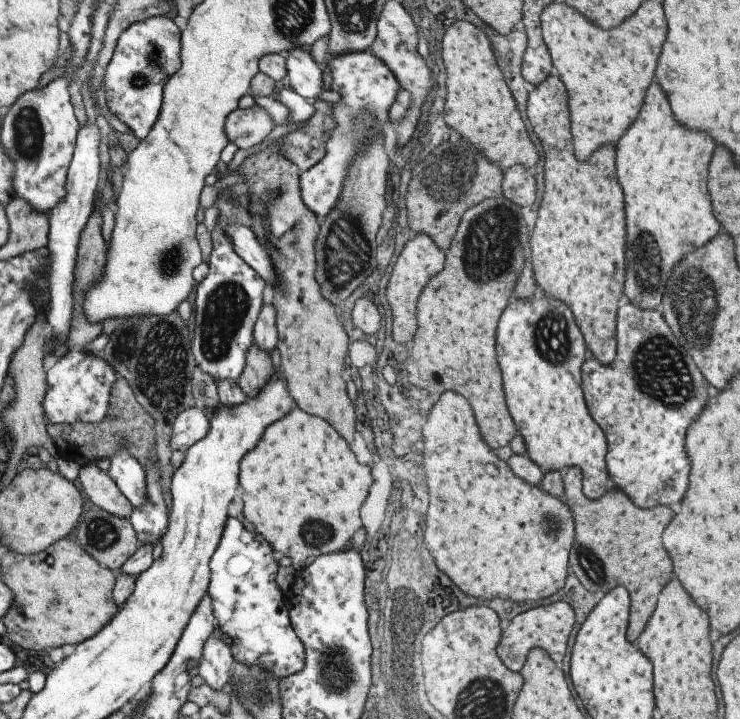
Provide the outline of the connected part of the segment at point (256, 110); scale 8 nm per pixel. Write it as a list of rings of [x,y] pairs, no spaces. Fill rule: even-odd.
[[[261,106],[237,108],[225,118],[225,138],[237,148],[251,148],[259,144],[273,128],[269,114]]]

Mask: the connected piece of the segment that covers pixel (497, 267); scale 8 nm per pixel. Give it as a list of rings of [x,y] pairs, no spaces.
[[[502,194],[478,202],[461,215],[451,244],[445,252],[443,268],[435,273],[419,293],[416,302],[416,329],[413,346],[405,361],[406,381],[427,390],[433,396],[453,391],[468,400],[483,442],[489,448],[508,446],[515,436],[516,426],[507,410],[502,378],[495,360],[495,328],[501,312],[507,306],[513,284],[523,268],[530,231],[525,224],[521,207],[509,202]]]

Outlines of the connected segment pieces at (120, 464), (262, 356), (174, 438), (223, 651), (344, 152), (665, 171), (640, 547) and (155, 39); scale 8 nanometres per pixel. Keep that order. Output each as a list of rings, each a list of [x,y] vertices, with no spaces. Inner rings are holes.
[[[117,447],[109,459],[109,470],[106,474],[121,492],[121,495],[131,504],[140,506],[145,499],[144,468],[129,455],[125,447]]]
[[[251,344],[247,349],[245,366],[238,376],[237,386],[241,388],[246,398],[253,398],[263,388],[271,372],[271,356],[261,348],[257,348],[255,344]]]
[[[197,407],[182,410],[172,424],[169,446],[171,450],[185,452],[189,446],[201,440],[208,430],[207,418]]]
[[[215,627],[213,634],[205,640],[201,650],[201,660],[197,666],[197,675],[211,690],[223,690],[230,679],[232,659],[229,645],[221,642],[221,630]]]
[[[368,50],[336,55],[327,60],[327,66],[331,74],[329,90],[337,92],[340,97],[335,103],[327,102],[331,106],[335,126],[325,142],[323,158],[299,175],[301,200],[317,218],[325,216],[337,204],[345,172],[353,156],[357,156],[357,152],[369,142],[369,138],[385,134],[391,122],[387,116],[389,106],[400,90],[393,74]]]
[[[651,84],[645,92],[641,110],[637,118],[631,122],[631,126],[625,130],[625,134],[617,140],[615,148],[615,168],[617,168],[617,180],[623,190],[625,198],[625,288],[623,294],[627,300],[633,300],[641,310],[659,310],[661,292],[663,286],[669,280],[671,268],[693,248],[699,248],[707,240],[715,238],[721,228],[709,204],[709,194],[705,188],[705,176],[707,176],[707,162],[711,158],[715,144],[713,140],[699,130],[689,130],[675,122],[667,98],[661,92],[657,84]]]
[[[571,466],[562,473],[563,501],[571,510],[575,531],[568,554],[568,568],[573,571],[581,586],[596,596],[604,595],[609,588],[613,588],[613,584],[621,584],[629,592],[631,602],[626,639],[635,644],[649,614],[655,608],[655,598],[661,586],[671,576],[671,560],[663,550],[659,538],[667,522],[671,520],[671,510],[667,506],[641,510],[633,506],[631,500],[617,488],[607,492],[613,496],[613,502],[605,506],[585,506],[579,468]]]
[[[147,17],[121,32],[105,68],[102,80],[107,109],[140,140],[159,116],[165,82],[180,68],[179,38],[180,31],[171,19]]]

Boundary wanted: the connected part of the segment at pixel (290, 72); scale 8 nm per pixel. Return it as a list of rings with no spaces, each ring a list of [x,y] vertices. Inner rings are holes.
[[[292,49],[285,58],[284,84],[304,99],[316,100],[323,84],[319,65],[311,60],[309,49]]]

